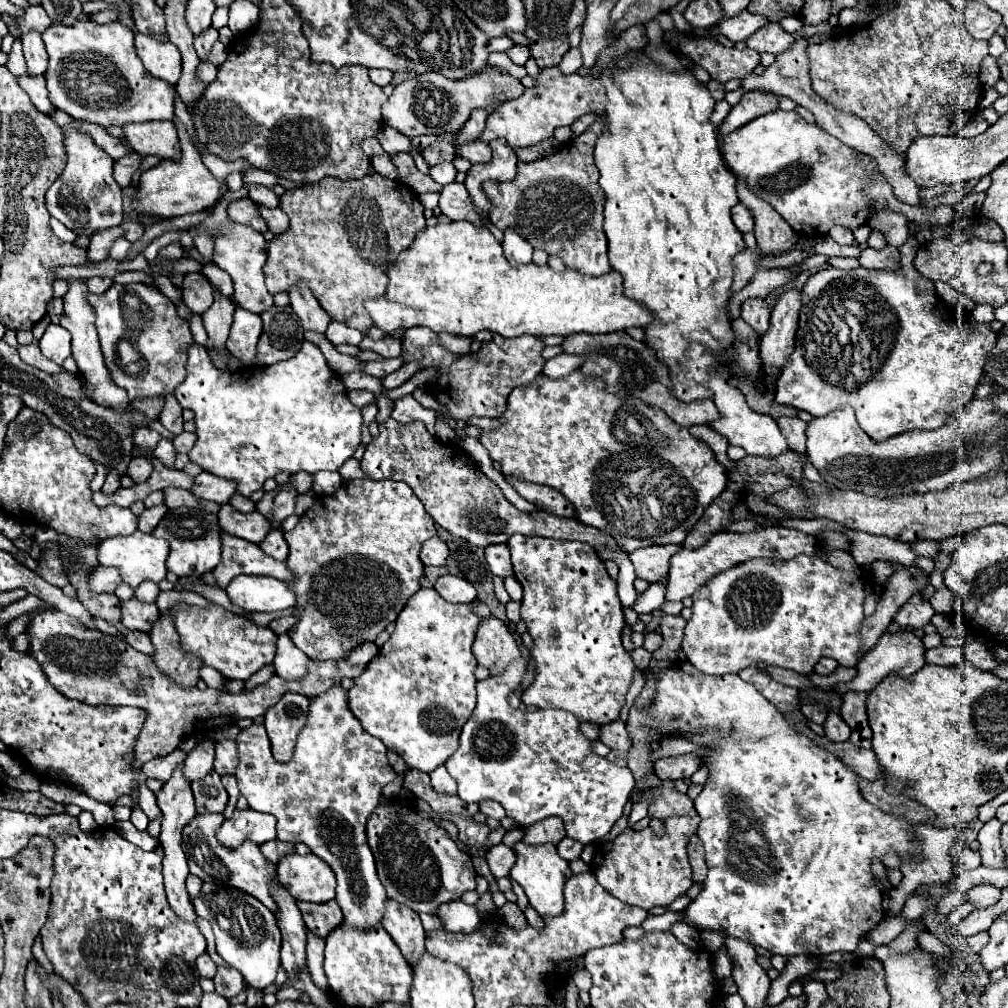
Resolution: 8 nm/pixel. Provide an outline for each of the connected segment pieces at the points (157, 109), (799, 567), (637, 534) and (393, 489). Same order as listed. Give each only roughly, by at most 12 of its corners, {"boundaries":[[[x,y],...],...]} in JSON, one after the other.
{"boundaries":[[[121,22],[51,24],[49,98],[99,126],[173,120]],[[741,562],[691,596],[697,670],[855,668],[865,578]],[[537,376],[479,440],[625,552],[681,544],[713,450],[605,380]],[[343,482],[291,532],[291,640],[375,640],[419,590],[433,518],[405,482]]]}

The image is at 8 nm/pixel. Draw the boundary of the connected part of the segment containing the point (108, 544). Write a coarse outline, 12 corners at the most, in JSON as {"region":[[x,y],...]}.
{"region":[[145,534],[107,538],[101,566],[135,588],[167,574],[169,542]]}

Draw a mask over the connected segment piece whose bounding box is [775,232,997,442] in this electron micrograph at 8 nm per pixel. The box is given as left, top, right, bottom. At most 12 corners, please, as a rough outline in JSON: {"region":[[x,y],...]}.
{"region":[[913,266],[809,276],[775,402],[943,426],[997,332]]}

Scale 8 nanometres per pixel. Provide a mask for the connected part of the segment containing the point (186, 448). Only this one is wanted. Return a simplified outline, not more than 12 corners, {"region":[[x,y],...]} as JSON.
{"region":[[181,432],[173,440],[177,452],[189,454],[195,434]]}

